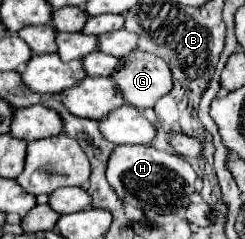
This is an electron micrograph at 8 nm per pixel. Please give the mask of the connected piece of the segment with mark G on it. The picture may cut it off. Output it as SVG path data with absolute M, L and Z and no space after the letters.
M133 49L133 53L129 53L129 57L119 59L119 65L117 65L117 69L113 69L111 79L119 87L119 91L123 93L123 99L129 105L133 105L135 109L155 107L157 99L167 95L173 85L169 65L165 65L165 61L161 61L161 57L157 57L153 53L139 51L139 49Z

